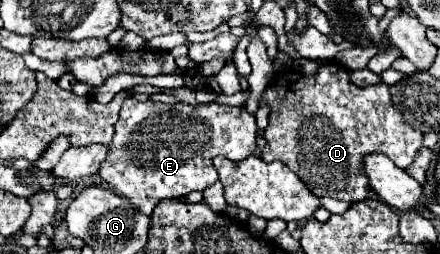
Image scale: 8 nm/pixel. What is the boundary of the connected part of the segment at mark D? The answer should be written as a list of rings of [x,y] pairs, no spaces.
[[[333,60],[329,66],[321,66],[317,74],[305,76],[305,88],[299,88],[301,80],[301,76],[293,76],[293,80],[289,80],[289,86],[273,82],[273,86],[265,88],[261,96],[261,102],[267,102],[271,106],[269,126],[263,134],[267,144],[263,148],[261,158],[265,162],[281,160],[313,190],[313,194],[347,202],[361,202],[369,194],[369,182],[365,180],[363,172],[363,158],[367,154],[381,152],[389,156],[399,168],[405,168],[413,162],[417,150],[423,146],[423,134],[413,130],[413,126],[409,126],[401,118],[401,112],[395,110],[389,86],[377,84],[359,88],[347,80],[347,70],[337,60]]]

